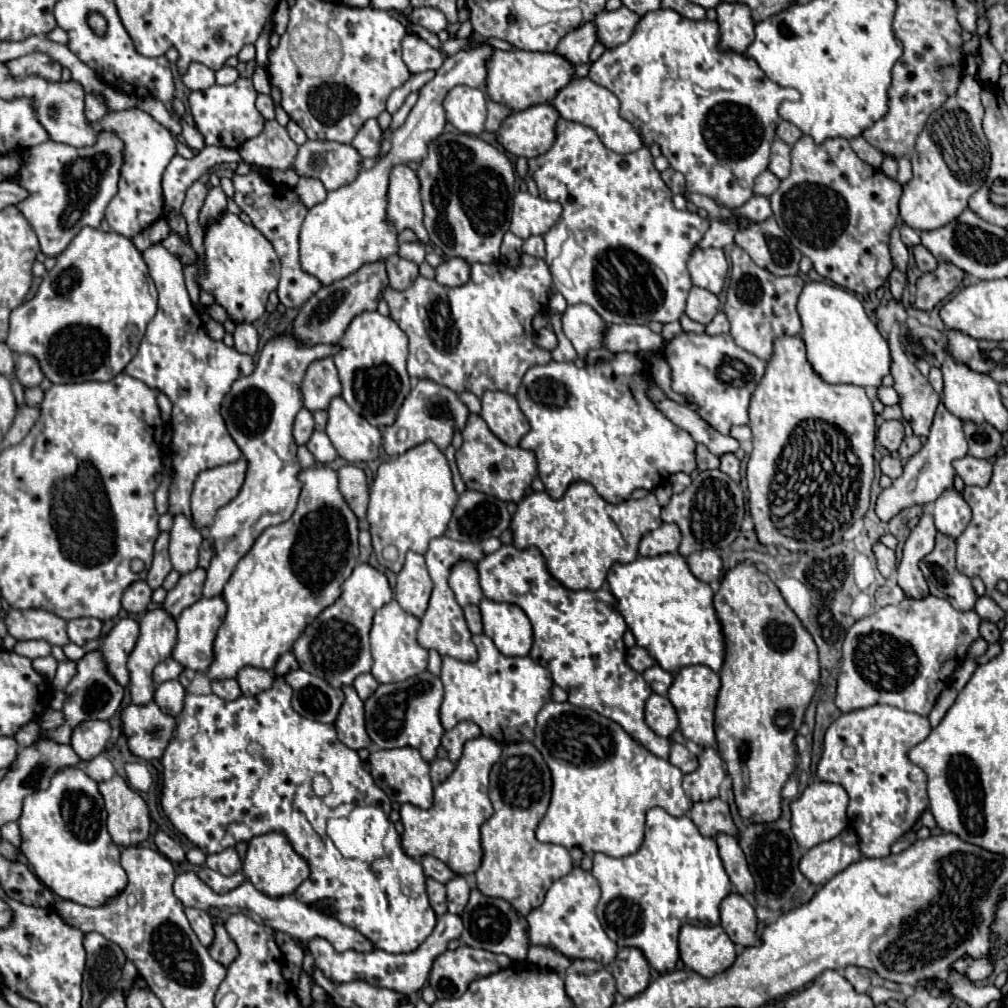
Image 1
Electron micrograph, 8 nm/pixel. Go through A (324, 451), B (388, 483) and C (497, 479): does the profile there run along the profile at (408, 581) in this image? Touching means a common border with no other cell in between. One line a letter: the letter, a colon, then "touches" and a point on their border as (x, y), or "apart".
A: apart
B: touches (405, 556)
C: apart

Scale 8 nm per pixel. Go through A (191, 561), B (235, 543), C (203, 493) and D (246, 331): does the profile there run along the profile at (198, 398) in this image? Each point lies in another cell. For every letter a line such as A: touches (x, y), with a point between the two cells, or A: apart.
A: touches (183, 514)
B: touches (221, 408)
C: touches (199, 474)
D: touches (243, 352)

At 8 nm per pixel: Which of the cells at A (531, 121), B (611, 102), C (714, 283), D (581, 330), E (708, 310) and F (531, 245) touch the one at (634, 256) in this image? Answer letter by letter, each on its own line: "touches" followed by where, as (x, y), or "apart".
A: touches (551, 144)
B: touches (599, 136)
C: touches (687, 268)
D: touches (592, 308)
E: touches (686, 300)
F: touches (544, 246)

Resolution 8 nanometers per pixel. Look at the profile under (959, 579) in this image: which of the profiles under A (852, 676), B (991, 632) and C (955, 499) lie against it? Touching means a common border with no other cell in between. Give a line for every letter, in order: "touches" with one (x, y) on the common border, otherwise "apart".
A: touches (950, 603)
B: apart
C: touches (947, 535)

